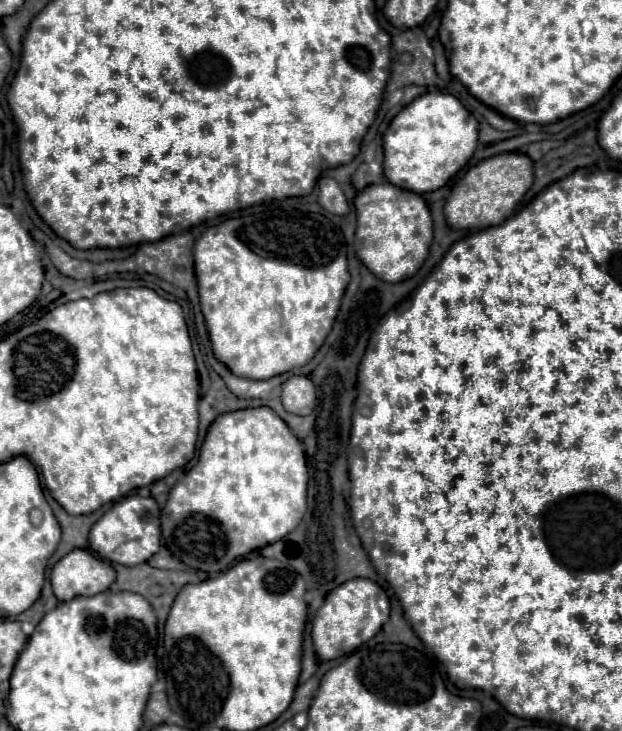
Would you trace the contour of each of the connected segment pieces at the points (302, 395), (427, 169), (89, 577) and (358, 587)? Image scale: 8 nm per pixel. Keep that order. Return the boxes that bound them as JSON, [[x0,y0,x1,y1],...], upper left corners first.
[[282,376,316,416],[384,94,478,194],[50,550,116,600],[312,578,390,661]]

